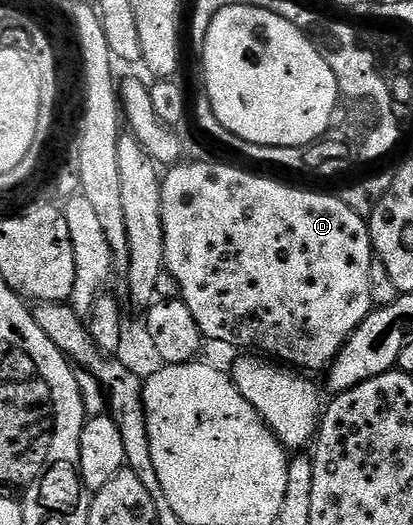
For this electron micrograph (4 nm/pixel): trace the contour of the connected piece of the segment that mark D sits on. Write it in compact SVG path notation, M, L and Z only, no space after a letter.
M179 161L161 175L165 271L175 277L182 303L188 308L188 312L192 312L203 339L210 341L211 338L226 346L239 346L242 349L239 351L257 352L302 372L325 371L344 348L352 332L356 332L356 328L360 328L362 321L370 315L374 306L370 277L376 255L367 219L356 216L356 212L352 212L352 208L348 208L348 204L344 204L341 197L335 195L333 198L330 194L317 194L314 190L297 190L296 187L285 186L274 178L261 178L258 174L225 166L222 162L186 161Z

